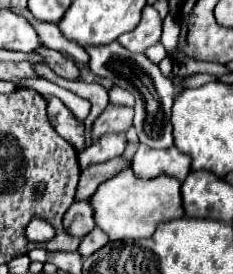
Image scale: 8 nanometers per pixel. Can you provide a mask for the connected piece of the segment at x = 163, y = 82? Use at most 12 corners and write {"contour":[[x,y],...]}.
{"contour":[[117,41],[85,47],[95,75],[135,97],[143,145],[173,145],[175,85]]}

